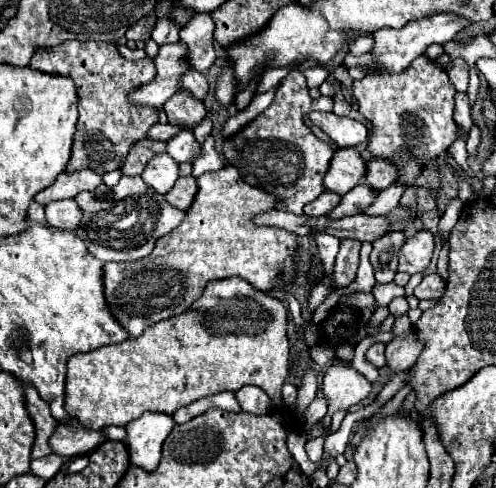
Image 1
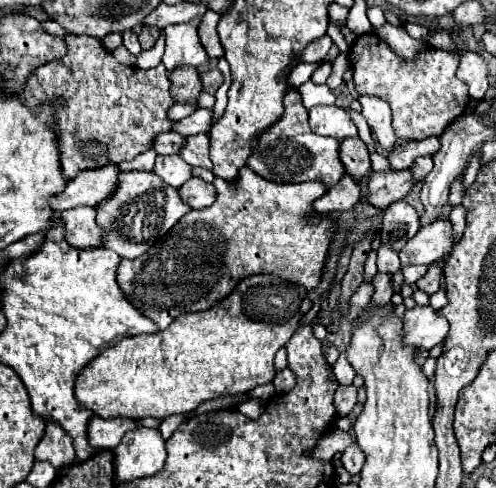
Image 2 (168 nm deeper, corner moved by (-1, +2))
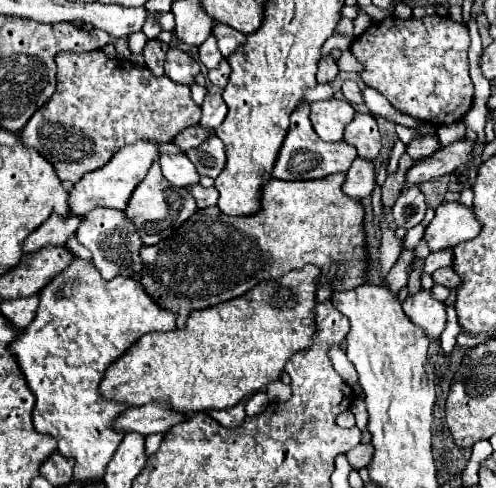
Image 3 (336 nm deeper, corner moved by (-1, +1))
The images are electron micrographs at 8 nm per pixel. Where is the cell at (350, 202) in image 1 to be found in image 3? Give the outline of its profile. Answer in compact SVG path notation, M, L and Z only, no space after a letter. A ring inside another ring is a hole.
M462 138L458 142L452 142L450 146L440 148L436 154L432 154L430 158L424 158L420 164L408 170L404 188L454 172L456 168L460 168L470 160L474 148L476 148L476 140L468 140L468 138Z

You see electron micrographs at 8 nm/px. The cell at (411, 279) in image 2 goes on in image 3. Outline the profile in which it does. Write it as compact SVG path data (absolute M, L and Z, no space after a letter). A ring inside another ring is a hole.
M436 250L436 252L430 252L428 258L426 258L424 272L426 272L426 274L432 274L432 272L436 272L438 268L452 266L452 258L454 258L454 250Z

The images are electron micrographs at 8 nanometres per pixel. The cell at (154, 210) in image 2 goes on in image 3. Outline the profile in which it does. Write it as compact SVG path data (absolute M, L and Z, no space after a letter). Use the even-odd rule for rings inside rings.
M154 162L148 170L148 176L136 186L128 208L126 208L126 216L134 220L136 230L142 238L142 242L146 246L150 244L158 244L160 240L168 238L174 230L178 230L194 212L198 210L192 194L186 188L178 188L178 186L170 186L170 182L166 182L166 178L160 172L160 164Z

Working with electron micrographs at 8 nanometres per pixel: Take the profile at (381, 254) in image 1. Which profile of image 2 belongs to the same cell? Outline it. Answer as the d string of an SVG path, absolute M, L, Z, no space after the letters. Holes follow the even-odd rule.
M400 199L384 211L380 243L400 253L402 247L408 243L408 239L416 235L418 227L420 227L418 213L404 199Z

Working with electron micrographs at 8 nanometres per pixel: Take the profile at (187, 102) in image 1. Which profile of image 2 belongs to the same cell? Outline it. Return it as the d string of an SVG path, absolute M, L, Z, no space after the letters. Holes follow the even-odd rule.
M178 67L168 77L172 81L170 95L174 97L174 103L198 103L198 97L202 93L198 69Z

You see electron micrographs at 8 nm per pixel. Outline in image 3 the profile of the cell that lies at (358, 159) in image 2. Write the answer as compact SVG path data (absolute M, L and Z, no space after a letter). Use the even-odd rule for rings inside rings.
M356 114L344 130L344 140L358 148L358 156L376 160L380 154L380 130L372 114Z

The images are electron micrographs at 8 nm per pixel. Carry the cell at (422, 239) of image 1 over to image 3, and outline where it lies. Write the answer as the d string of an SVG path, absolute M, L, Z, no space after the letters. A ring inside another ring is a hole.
M458 200L442 202L436 208L436 216L426 228L426 242L432 252L442 248L454 248L458 242L476 238L480 234L480 222L474 208L460 204Z

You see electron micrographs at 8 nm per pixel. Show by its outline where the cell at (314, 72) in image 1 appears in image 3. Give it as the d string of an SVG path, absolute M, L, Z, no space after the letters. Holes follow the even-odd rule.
M332 54L324 56L324 58L320 60L320 68L318 68L318 82L320 82L320 84L332 82L336 74L338 74L338 66L336 66L336 60L332 58Z

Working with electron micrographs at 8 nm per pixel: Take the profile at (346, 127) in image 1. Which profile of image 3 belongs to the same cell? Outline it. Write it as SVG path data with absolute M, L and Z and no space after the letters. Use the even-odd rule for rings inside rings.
M324 100L310 104L310 122L326 142L342 140L346 124L354 118L354 108L346 100Z

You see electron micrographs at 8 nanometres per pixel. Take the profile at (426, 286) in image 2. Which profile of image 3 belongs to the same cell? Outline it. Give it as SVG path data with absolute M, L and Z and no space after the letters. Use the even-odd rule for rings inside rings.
M446 266L446 268L440 268L440 270L436 270L434 274L432 274L432 278L434 278L434 282L436 284L444 284L444 286L448 286L448 288L458 288L460 286L460 276L450 268L450 266Z

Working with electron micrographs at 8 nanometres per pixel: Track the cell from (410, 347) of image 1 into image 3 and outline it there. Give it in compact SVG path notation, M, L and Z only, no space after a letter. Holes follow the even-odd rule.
M420 288L402 302L402 308L416 326L424 328L428 338L440 338L446 326L446 306L432 294L432 290Z

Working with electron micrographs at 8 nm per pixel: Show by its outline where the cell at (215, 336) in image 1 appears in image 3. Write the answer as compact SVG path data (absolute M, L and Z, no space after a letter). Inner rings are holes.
M306 264L302 270L294 270L276 282L258 284L234 300L192 312L186 328L182 330L144 334L122 358L118 358L118 362L106 370L100 394L104 394L108 400L122 400L130 406L144 406L154 400L172 402L172 408L182 414L236 406L246 396L264 390L270 382L280 380L288 358L312 346L312 336L316 332L314 306L318 282L320 270Z

